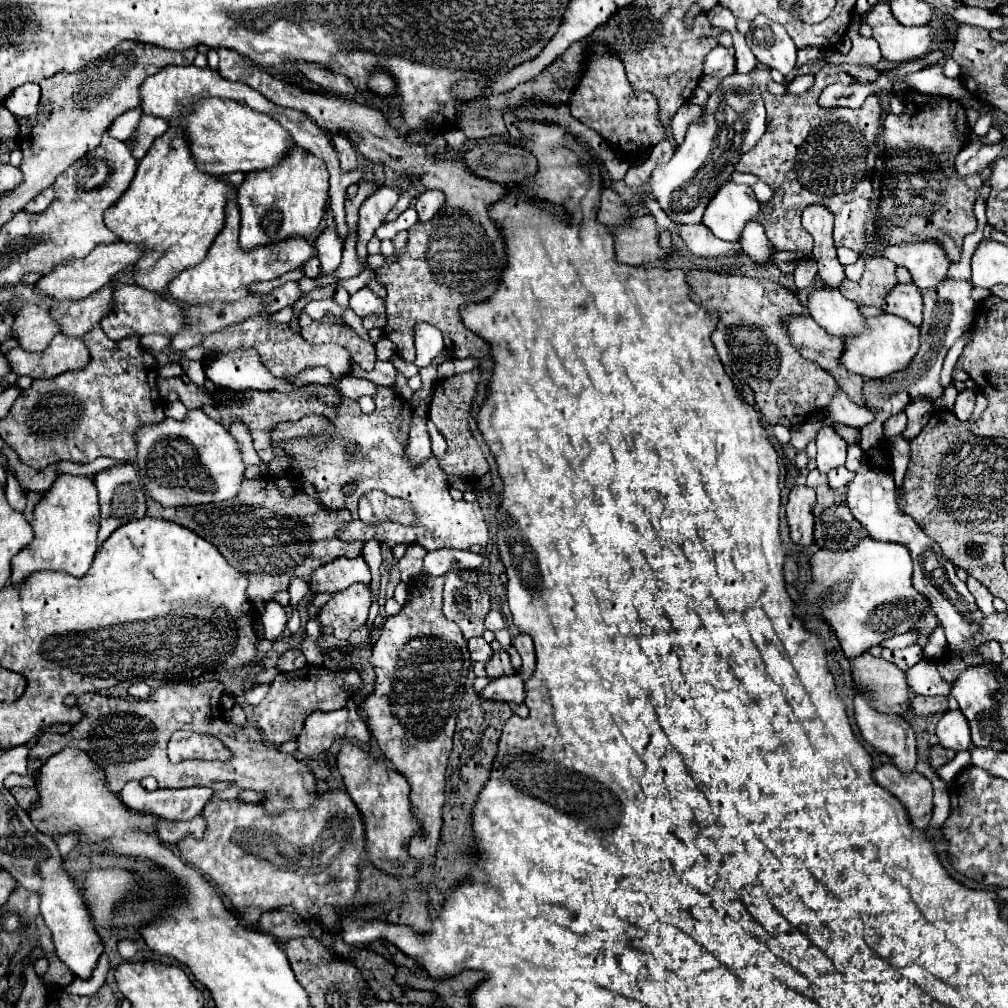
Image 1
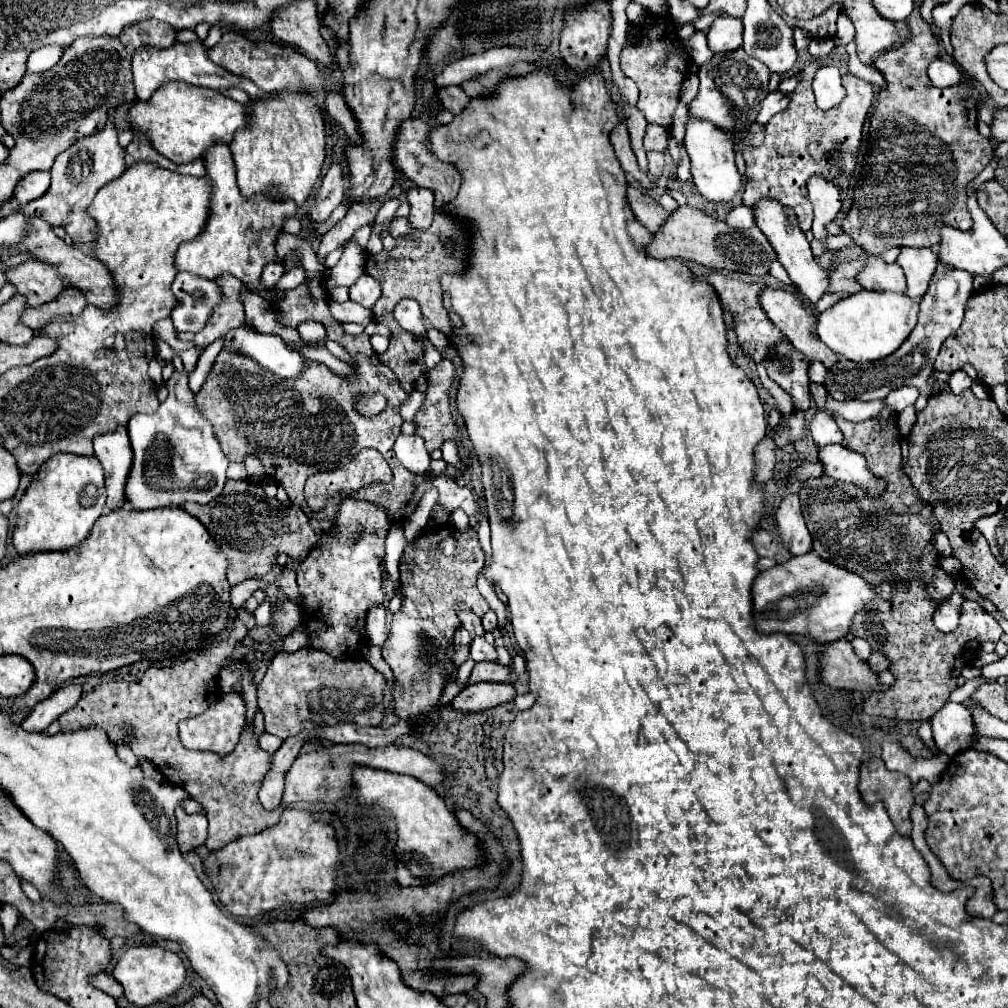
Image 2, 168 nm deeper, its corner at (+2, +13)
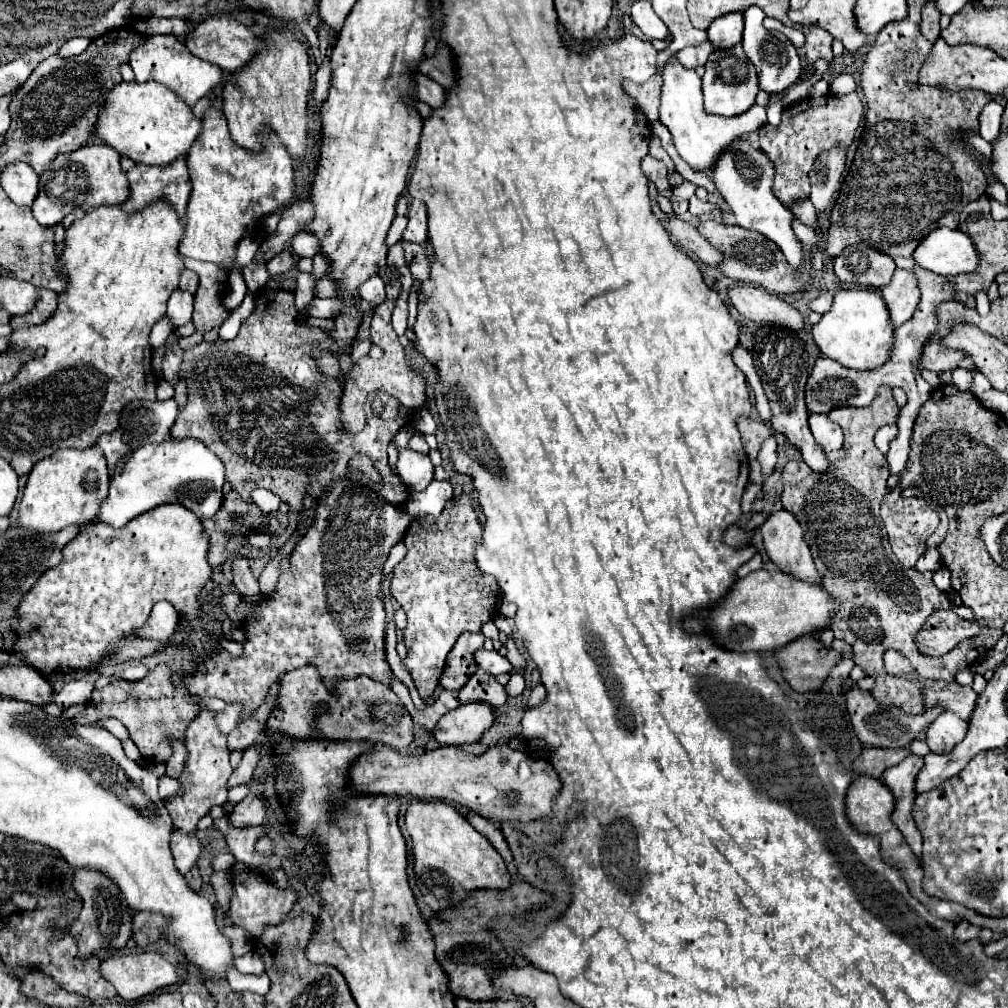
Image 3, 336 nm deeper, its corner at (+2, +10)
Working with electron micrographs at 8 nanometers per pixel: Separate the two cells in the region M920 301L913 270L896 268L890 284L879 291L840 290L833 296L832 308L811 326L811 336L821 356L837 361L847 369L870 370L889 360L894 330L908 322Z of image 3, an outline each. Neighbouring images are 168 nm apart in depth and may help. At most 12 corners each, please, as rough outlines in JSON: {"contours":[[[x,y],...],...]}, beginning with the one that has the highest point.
{"contours":[[[896,268],[878,291],[893,328],[908,322],[920,301],[913,270]],[[840,290],[811,326],[847,369],[889,360],[894,330],[878,291]]]}

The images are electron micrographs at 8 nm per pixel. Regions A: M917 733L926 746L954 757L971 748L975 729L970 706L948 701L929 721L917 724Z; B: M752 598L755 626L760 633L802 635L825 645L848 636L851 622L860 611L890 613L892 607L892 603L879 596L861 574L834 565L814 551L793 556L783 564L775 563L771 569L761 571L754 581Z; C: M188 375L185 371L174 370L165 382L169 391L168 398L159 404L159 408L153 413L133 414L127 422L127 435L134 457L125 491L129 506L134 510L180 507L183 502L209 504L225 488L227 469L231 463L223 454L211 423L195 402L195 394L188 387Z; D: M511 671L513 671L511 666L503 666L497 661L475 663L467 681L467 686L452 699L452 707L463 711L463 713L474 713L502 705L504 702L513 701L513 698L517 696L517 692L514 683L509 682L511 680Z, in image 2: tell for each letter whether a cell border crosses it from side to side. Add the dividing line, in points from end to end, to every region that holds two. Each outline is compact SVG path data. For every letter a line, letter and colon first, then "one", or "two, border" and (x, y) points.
A: two, border (929, 721), (931, 736), (937, 749)
B: one
C: one
D: two, border (508, 682), (477, 681), (467, 683)

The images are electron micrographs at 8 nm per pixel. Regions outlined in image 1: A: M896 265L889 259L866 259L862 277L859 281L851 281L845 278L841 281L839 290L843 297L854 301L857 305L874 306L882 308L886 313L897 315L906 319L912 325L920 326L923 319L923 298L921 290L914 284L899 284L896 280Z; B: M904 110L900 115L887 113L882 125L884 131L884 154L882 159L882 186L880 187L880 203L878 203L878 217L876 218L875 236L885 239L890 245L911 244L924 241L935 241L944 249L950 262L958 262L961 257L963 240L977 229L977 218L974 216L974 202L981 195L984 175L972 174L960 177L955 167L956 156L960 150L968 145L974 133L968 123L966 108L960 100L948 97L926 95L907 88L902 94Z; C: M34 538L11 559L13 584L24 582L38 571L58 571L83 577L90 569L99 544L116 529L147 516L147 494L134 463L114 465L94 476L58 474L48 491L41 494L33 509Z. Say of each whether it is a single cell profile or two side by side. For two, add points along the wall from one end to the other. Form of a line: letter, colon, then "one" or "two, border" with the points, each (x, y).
A: two, border (899, 284), (896, 284), (883, 297), (881, 306)
B: one
C: two, border (93, 476), (100, 509), (99, 527), (96, 536), (96, 540), (99, 543)

